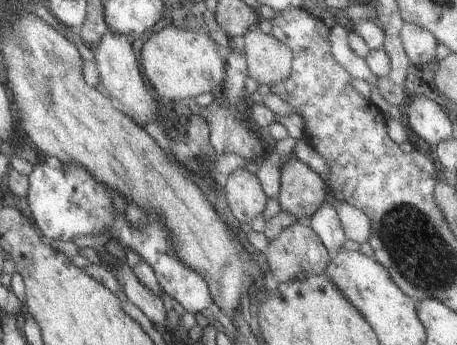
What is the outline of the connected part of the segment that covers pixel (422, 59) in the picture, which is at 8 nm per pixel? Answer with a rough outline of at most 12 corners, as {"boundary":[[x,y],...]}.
{"boundary":[[406,23],[400,29],[406,57],[424,65],[438,41],[430,31]]}

